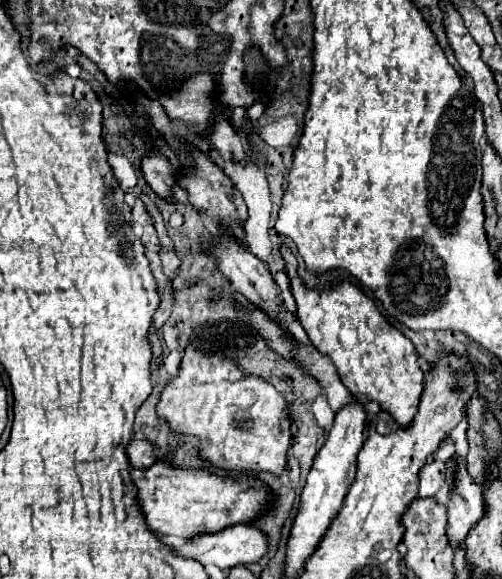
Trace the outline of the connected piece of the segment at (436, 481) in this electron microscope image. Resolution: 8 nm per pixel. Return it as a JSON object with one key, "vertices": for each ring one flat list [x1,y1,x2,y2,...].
{"vertices":[[434,459,432,463,424,465,420,471,420,493,418,497,434,497,446,483,446,465,440,459]]}

